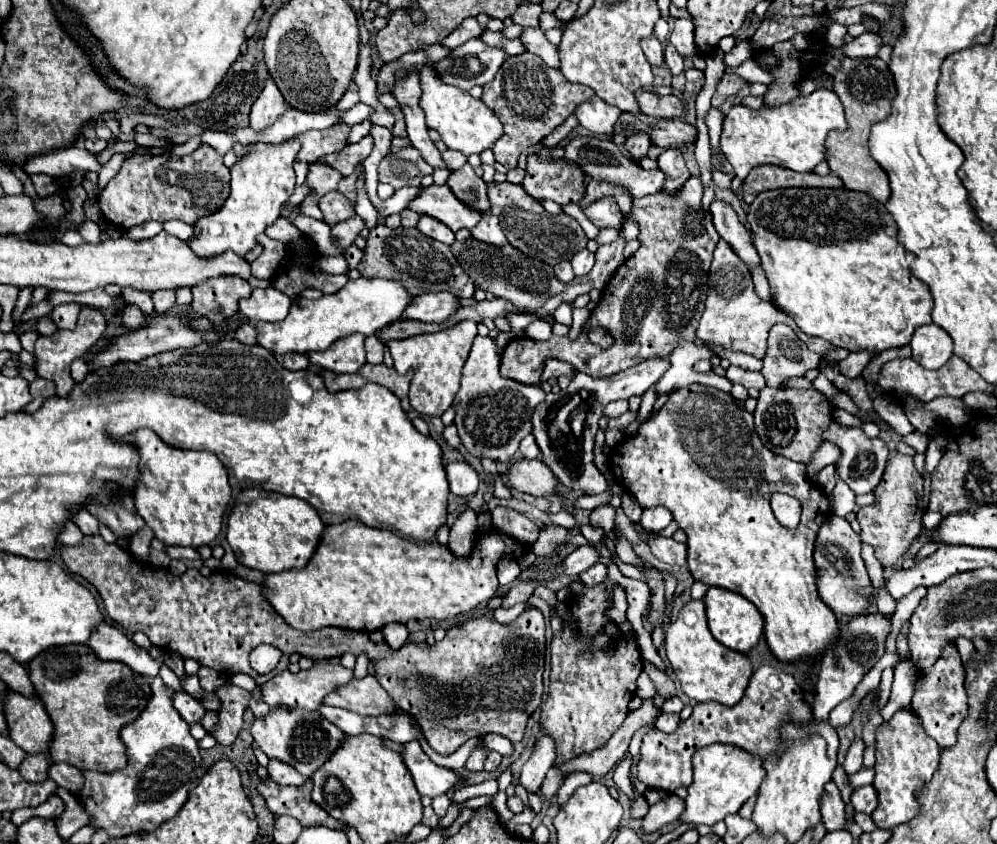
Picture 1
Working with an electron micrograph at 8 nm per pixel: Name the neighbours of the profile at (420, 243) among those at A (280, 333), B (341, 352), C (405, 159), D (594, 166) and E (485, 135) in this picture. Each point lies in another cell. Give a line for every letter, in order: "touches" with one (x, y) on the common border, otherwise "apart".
A: touches (391, 280)
B: apart
C: apart
D: apart
E: apart

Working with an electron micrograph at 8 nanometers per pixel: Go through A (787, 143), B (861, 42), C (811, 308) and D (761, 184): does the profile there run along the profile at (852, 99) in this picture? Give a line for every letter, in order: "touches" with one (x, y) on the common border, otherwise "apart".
A: touches (835, 129)
B: touches (860, 57)
C: touches (864, 193)
D: touches (838, 177)

